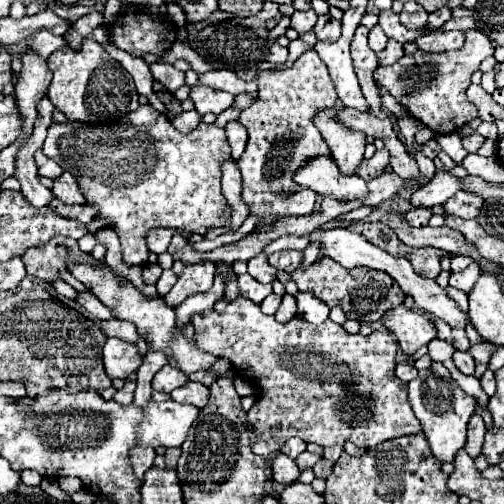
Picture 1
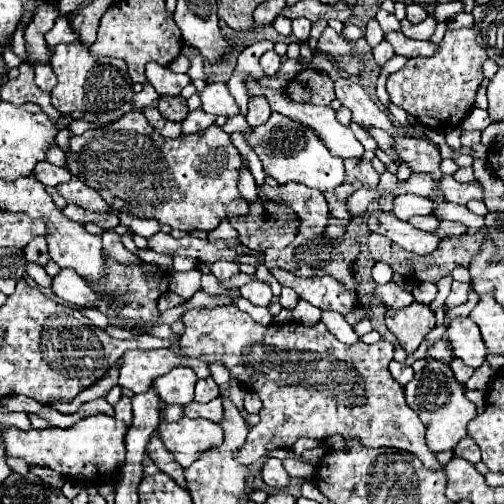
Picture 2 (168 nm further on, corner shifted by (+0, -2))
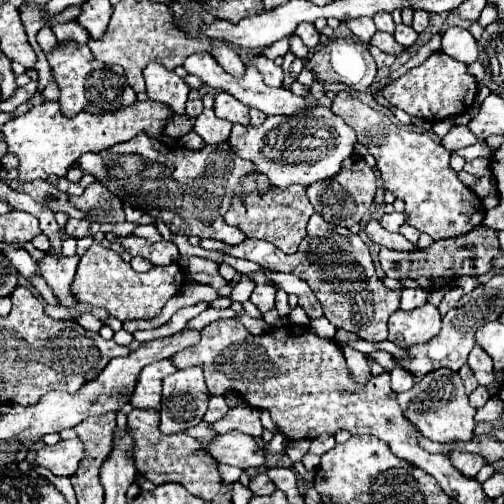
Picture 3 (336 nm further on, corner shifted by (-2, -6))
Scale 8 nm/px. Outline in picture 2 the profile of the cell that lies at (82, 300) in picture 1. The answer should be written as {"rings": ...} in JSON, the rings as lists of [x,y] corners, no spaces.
{"rings":[[[62,268],[60,274],[54,278],[52,292],[64,302],[76,304],[80,308],[96,308],[96,300],[98,300],[96,292],[90,290],[86,280],[70,268]]]}

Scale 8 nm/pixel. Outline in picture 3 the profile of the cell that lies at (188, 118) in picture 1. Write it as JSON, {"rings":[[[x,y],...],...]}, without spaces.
{"rings":[[[204,110],[204,112],[196,118],[196,124],[194,124],[194,132],[196,132],[198,136],[202,136],[202,140],[204,140],[206,144],[226,142],[228,136],[230,136],[230,128],[232,128],[232,124],[226,122],[226,120],[216,118],[214,110]]]}

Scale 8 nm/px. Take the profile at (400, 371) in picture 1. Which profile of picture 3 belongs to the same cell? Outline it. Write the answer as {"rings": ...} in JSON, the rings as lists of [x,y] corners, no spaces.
{"rings":[[[396,366],[396,368],[390,372],[390,376],[392,376],[392,390],[394,390],[394,392],[410,390],[412,384],[414,384],[414,376],[412,376],[410,372],[406,372],[404,368],[398,368],[398,366]]]}

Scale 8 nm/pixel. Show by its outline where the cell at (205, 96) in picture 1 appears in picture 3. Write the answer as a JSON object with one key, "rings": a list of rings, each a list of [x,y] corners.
{"rings":[[[220,92],[216,94],[216,102],[214,102],[214,112],[218,118],[224,118],[232,124],[242,124],[248,126],[250,124],[250,116],[248,116],[248,106],[244,106],[242,102],[238,102],[234,96]]]}

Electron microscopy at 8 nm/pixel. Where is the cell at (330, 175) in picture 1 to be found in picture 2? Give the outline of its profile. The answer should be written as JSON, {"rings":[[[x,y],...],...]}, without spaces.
{"rings":[[[272,114],[270,120],[262,126],[252,128],[252,134],[246,136],[248,146],[258,154],[262,160],[264,172],[278,182],[302,182],[310,188],[318,190],[334,190],[336,186],[344,184],[346,172],[344,164],[340,158],[332,156],[324,142],[306,126],[300,126],[298,122],[282,116],[282,114]]]}

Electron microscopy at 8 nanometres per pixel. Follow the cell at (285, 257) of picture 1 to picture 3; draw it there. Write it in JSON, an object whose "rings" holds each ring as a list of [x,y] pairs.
{"rings":[[[312,214],[308,220],[308,234],[298,246],[298,252],[288,256],[273,244],[263,240],[244,240],[238,246],[228,246],[220,250],[222,254],[234,258],[246,259],[274,270],[274,272],[290,272],[304,280],[320,300],[324,308],[324,316],[342,330],[348,332],[364,332],[366,342],[380,342],[388,336],[388,318],[392,312],[400,308],[400,290],[390,290],[376,276],[370,250],[366,242],[352,234],[346,228],[338,228],[328,224],[320,214]]]}

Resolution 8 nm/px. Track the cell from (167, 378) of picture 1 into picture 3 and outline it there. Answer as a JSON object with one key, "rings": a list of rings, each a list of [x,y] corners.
{"rings":[[[200,366],[178,370],[164,380],[160,430],[162,434],[178,434],[202,422],[208,408],[208,388]]]}

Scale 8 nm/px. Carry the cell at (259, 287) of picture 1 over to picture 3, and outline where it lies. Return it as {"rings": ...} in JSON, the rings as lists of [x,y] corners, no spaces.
{"rings":[[[256,286],[250,302],[260,310],[260,312],[268,312],[274,308],[274,296],[276,296],[276,288],[274,286]]]}

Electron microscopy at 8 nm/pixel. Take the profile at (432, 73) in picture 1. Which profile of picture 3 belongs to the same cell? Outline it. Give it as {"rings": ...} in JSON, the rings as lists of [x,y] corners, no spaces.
{"rings":[[[434,52],[424,64],[418,68],[412,68],[402,78],[394,80],[382,90],[382,96],[396,108],[402,108],[410,116],[418,116],[430,122],[444,120],[456,114],[464,114],[476,98],[478,84],[472,74],[468,74],[468,68],[464,62],[458,62],[444,52]]]}

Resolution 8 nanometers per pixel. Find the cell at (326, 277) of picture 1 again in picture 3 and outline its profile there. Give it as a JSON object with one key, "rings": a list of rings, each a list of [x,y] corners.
{"rings":[[[404,288],[400,298],[402,310],[414,310],[418,306],[424,306],[428,302],[428,292],[422,288]]]}

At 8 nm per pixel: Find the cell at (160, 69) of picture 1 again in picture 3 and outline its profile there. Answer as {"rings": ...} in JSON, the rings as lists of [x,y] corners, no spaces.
{"rings":[[[152,62],[144,70],[144,80],[146,80],[146,94],[150,100],[168,104],[176,114],[184,114],[190,88],[182,78],[166,70],[162,64]]]}

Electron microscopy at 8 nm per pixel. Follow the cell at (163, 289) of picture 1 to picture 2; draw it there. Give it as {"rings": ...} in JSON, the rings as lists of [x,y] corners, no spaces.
{"rings":[[[196,268],[188,272],[170,272],[170,292],[188,300],[198,290],[200,290],[200,274]]]}

